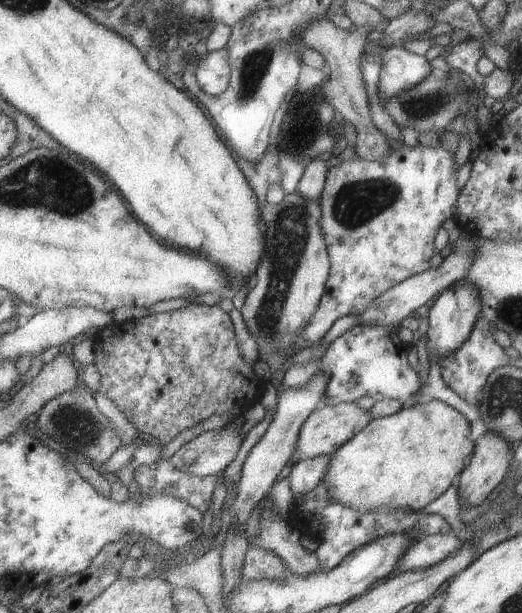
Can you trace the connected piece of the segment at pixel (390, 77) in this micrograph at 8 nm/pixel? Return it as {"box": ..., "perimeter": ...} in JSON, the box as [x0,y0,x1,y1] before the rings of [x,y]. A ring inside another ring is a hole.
{"box":[380,43,432,98],"perimeter":[[[402,43],[392,44],[381,53],[380,98],[394,96],[402,89],[418,84],[432,68],[425,55],[408,51]]]}

